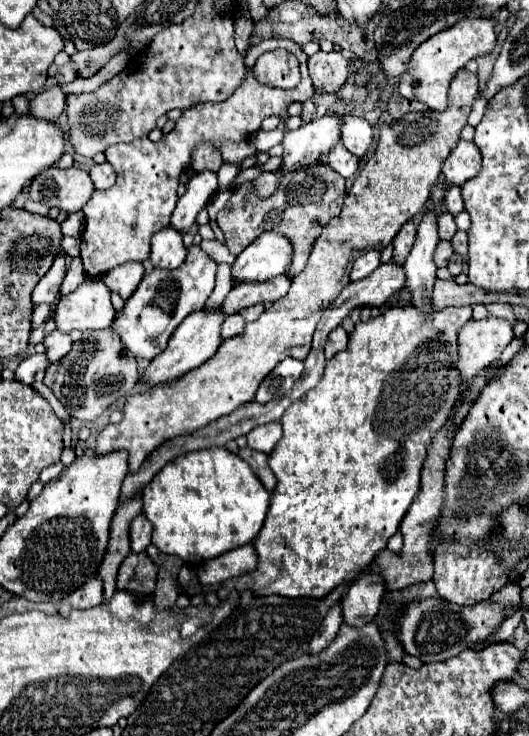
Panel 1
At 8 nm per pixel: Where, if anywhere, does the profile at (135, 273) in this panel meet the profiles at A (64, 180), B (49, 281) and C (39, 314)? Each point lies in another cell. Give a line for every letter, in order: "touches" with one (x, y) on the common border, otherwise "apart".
A: apart
B: apart
C: apart

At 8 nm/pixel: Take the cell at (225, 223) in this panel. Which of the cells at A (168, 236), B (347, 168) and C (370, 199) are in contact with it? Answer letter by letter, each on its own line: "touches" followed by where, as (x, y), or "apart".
A: apart
B: touches (335, 171)
C: touches (319, 235)

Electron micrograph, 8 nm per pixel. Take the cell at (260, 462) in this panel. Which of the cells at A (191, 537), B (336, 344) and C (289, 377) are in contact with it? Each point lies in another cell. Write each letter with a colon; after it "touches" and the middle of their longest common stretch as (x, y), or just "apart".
A: touches (253, 472)
B: apart
C: apart

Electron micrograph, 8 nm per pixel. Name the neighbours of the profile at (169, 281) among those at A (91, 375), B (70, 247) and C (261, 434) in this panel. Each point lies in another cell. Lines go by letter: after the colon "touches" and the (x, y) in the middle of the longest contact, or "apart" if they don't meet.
A: touches (123, 343)
B: apart
C: apart

